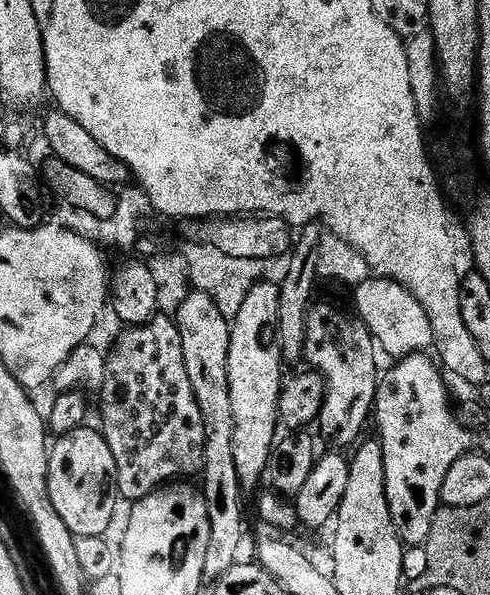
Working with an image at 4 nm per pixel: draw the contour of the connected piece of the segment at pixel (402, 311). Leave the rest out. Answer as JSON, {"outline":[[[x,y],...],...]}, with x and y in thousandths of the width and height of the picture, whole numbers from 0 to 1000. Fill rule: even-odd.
{"outline":[[[759,469],[745,472],[720,492],[720,506],[729,511],[729,526],[741,545],[753,551],[757,565],[769,571],[769,580],[788,593],[794,603],[837,600],[843,593],[873,588],[886,578],[884,553],[876,548],[859,513],[831,486],[808,472],[792,469]]]}

